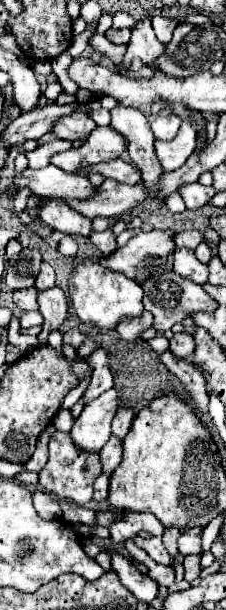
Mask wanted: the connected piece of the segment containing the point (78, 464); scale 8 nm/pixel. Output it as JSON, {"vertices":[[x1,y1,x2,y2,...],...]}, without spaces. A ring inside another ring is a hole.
{"vertices":[[55,431,51,441,49,441,49,461,39,473,39,487,61,499,61,501,71,501,77,505,85,505,93,499,93,481,101,475,101,459,99,453,89,453,89,451,77,451,73,447,73,441,69,439,69,433]]}

